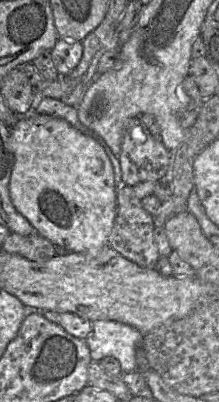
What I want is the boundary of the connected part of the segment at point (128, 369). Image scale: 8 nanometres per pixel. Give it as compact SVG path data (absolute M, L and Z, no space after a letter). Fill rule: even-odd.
M95 320L85 340L92 360L115 357L120 362L122 373L131 373L137 370L136 355L142 337L143 334L130 325L111 320Z

